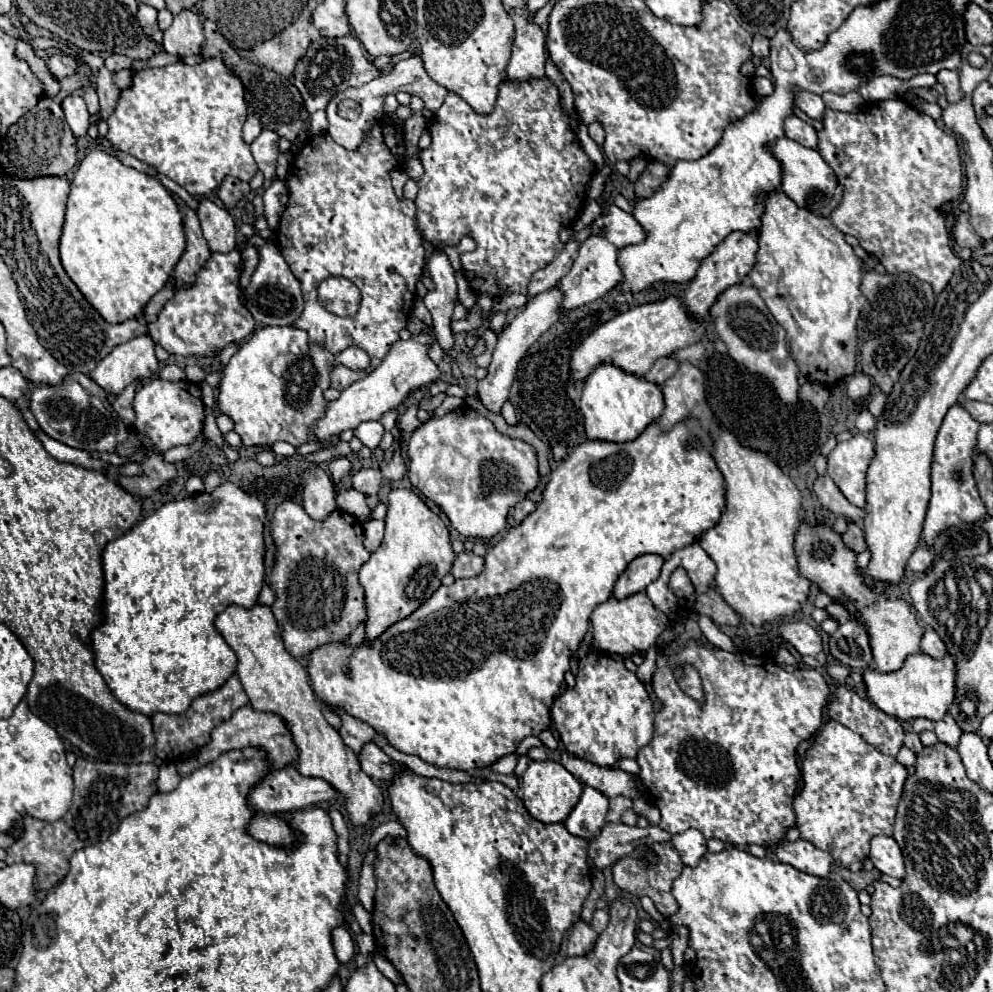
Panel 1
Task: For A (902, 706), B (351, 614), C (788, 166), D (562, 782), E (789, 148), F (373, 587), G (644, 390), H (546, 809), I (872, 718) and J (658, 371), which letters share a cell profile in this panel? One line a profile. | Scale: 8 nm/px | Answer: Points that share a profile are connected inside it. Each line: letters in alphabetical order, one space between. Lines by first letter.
A
B
C E
D H
F
G
I
J

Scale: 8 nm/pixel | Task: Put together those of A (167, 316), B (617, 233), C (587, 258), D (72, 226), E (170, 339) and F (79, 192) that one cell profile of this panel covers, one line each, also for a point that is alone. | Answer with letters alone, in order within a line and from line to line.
A E
B
C
D F

